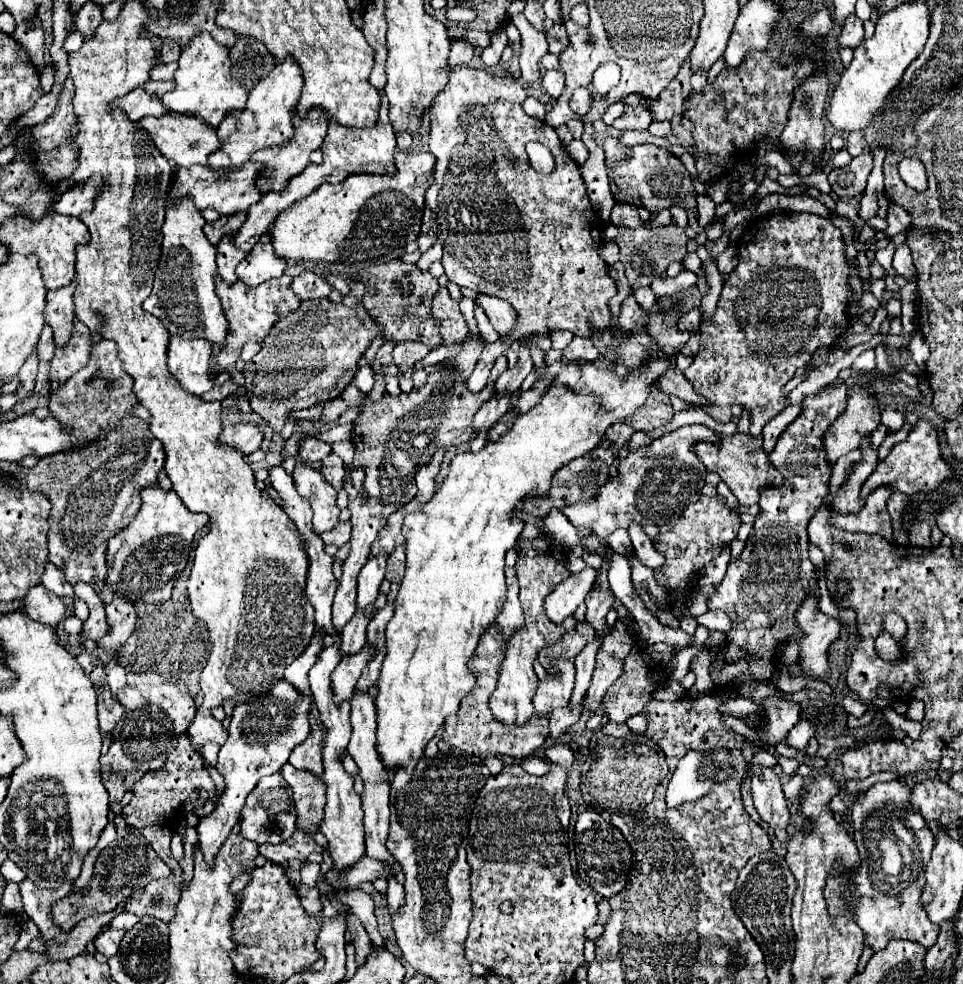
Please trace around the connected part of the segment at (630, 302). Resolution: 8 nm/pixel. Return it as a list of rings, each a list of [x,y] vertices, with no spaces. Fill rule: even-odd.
[[[629,294],[629,296],[623,300],[623,304],[621,304],[621,312],[619,312],[619,328],[621,328],[623,332],[635,330],[635,326],[637,326],[637,322],[639,322],[641,314],[643,314],[643,310],[641,310],[639,302],[635,300],[633,294]]]

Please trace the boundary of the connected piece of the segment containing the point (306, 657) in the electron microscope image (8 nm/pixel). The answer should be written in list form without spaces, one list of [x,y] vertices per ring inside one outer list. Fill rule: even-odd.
[[[317,628],[315,630],[315,636],[311,640],[311,644],[305,648],[305,652],[285,668],[283,672],[283,680],[291,682],[291,686],[301,694],[301,696],[311,696],[311,690],[309,690],[309,684],[307,684],[307,674],[309,670],[315,666],[315,660],[319,658],[319,652],[323,650],[323,630]]]

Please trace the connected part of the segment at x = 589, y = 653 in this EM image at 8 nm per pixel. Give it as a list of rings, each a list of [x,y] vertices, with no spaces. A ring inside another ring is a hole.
[[[599,638],[591,640],[583,648],[583,652],[575,658],[575,688],[573,688],[573,696],[571,696],[569,708],[577,708],[583,702],[583,698],[585,698],[585,692],[587,692],[587,688],[591,684],[591,676],[593,676],[595,656],[597,656],[599,644],[601,644]]]

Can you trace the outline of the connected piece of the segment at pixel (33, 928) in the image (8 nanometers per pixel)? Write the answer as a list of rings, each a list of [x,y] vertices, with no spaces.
[[[29,920],[21,927],[19,940],[15,945],[15,950],[17,952],[23,951],[34,939],[37,939],[39,937],[41,937],[41,933],[38,927],[32,920]]]

